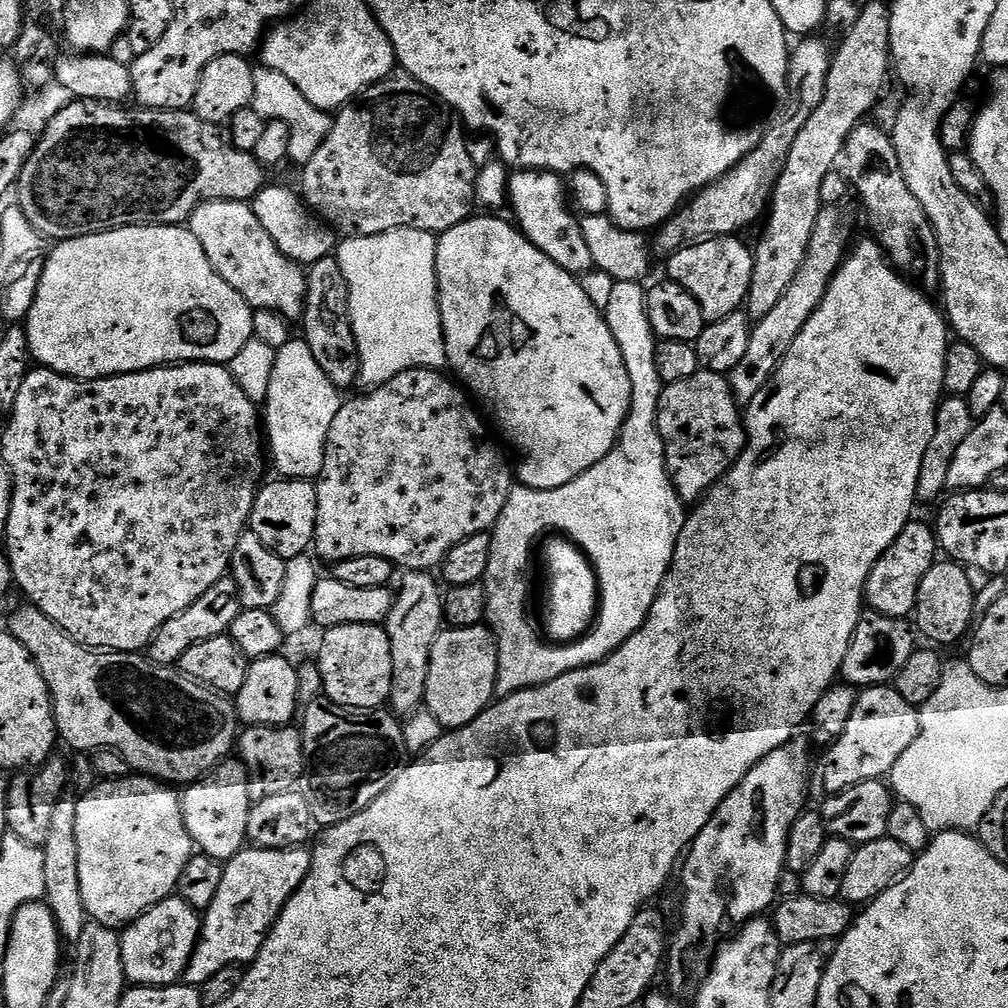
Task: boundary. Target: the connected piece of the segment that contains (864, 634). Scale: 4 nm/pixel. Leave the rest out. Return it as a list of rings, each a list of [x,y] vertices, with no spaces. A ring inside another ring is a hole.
[[[871,610],[865,611],[854,630],[850,650],[846,650],[846,658],[840,667],[839,679],[857,690],[891,685],[896,679],[898,670],[906,666],[910,654],[915,652],[917,647],[917,633],[907,619],[887,616]]]

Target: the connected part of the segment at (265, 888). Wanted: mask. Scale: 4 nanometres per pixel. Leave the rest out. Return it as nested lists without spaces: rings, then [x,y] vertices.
[[[245,846],[234,859],[227,861],[218,895],[203,913],[200,940],[184,971],[183,983],[202,986],[210,982],[218,970],[226,970],[226,966],[251,964],[262,950],[286,902],[298,886],[302,886],[311,869],[312,853],[307,847],[266,850]]]

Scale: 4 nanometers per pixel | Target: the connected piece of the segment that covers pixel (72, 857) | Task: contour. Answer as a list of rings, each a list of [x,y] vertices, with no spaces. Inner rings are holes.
[[[62,798],[54,806],[54,818],[50,822],[50,835],[43,846],[46,873],[44,900],[53,912],[65,941],[75,942],[82,934],[89,919],[86,906],[82,902],[82,878],[78,878],[78,830],[76,829],[76,800]]]

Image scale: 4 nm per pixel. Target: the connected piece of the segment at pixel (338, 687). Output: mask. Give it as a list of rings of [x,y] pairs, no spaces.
[[[379,624],[334,626],[325,631],[318,657],[323,695],[338,706],[380,710],[388,704],[394,666],[390,663],[387,627]]]

